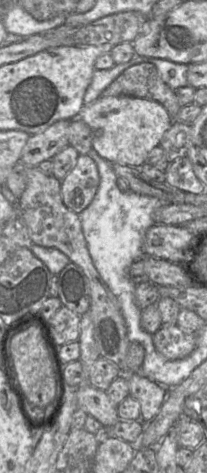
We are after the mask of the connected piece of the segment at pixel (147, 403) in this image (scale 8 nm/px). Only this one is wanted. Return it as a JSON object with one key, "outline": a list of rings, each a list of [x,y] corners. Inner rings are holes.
{"outline":[[[141,373],[126,375],[129,382],[130,396],[140,403],[140,420],[147,423],[158,414],[166,399],[168,389]]]}

